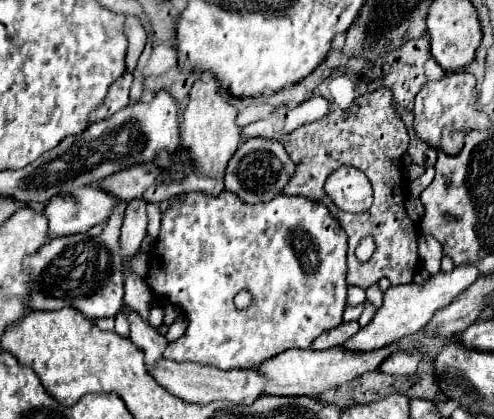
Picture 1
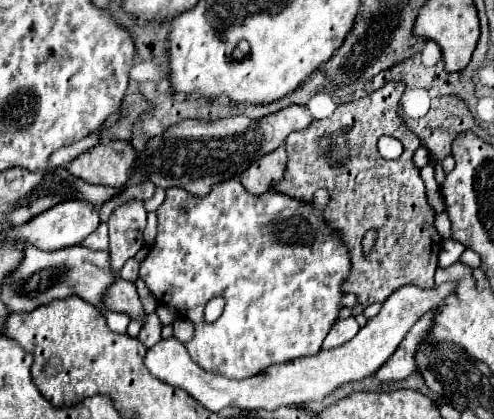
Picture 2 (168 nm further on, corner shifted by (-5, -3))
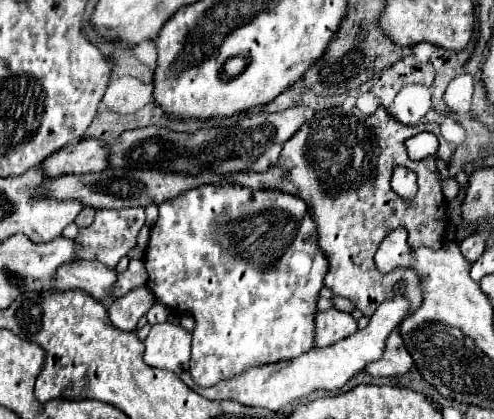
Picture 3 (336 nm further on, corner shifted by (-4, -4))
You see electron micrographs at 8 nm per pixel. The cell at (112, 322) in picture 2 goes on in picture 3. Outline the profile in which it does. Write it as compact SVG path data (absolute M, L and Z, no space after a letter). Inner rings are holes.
M139 286L109 306L109 318L115 328L135 332L139 318L145 316L153 304L155 296L149 292L149 286Z

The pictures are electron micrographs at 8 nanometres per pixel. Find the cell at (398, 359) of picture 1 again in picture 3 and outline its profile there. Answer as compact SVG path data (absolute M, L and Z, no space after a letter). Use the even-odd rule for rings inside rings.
M395 330L385 344L385 352L381 360L367 364L365 372L371 376L403 376L409 368L411 368L411 360L409 362L405 360L405 346L399 336L399 330Z

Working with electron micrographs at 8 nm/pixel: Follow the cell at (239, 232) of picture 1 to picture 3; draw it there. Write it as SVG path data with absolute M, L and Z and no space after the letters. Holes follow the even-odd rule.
M205 184L199 188L187 190L173 200L165 200L159 206L159 220L151 228L149 246L145 252L145 268L149 272L147 286L157 296L157 300L169 308L175 308L177 312L189 310L195 318L189 372L191 372L191 378L195 380L195 384L199 384L199 386L215 386L219 380L237 376L253 364L273 364L279 360L291 360L291 358L297 358L299 354L309 352L313 348L317 298L319 298L319 290L323 288L323 278L329 270L329 262L327 262L327 256L323 254L323 250L317 246L317 226L315 226L313 218L309 216L307 204L299 196L279 192L279 190L251 190L251 188L245 188L239 184L225 184L225 186Z

